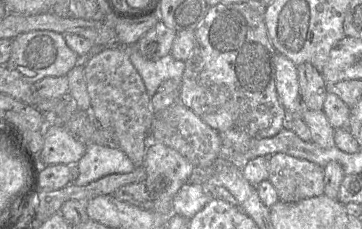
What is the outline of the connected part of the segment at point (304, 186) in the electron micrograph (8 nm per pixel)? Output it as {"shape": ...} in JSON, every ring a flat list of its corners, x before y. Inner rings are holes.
{"shape":[[276,153,268,157,268,171,268,181,274,186,281,202,294,203,324,193,324,167,308,160]]}

